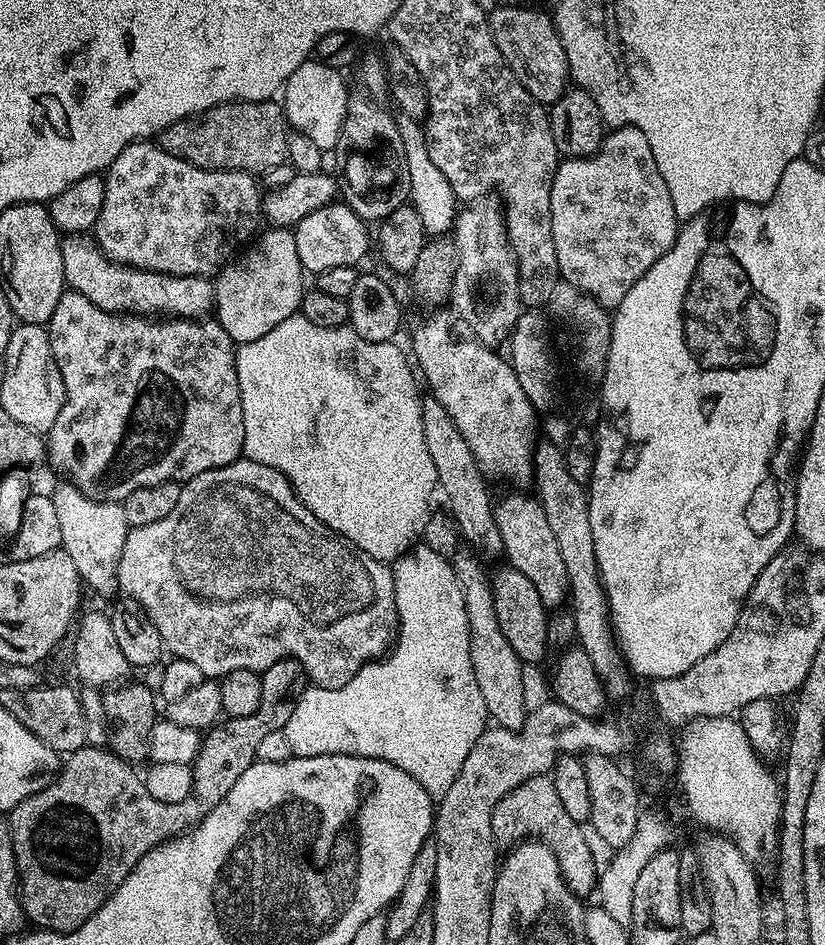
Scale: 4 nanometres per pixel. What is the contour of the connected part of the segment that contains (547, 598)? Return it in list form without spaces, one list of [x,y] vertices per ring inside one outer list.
[[[535,495],[528,496],[504,496],[495,501],[492,509],[494,522],[498,524],[498,530],[502,534],[503,559],[518,574],[526,574],[542,597],[545,608],[556,610],[565,603],[568,595],[568,579],[566,578],[566,566],[562,562],[562,554],[558,551],[558,541],[554,539],[554,533],[546,523],[546,514],[542,514],[542,506]]]

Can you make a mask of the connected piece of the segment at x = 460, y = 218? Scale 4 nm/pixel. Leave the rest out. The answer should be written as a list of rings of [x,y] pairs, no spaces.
[[[486,195],[461,207],[456,213],[454,239],[456,269],[450,297],[451,311],[468,323],[467,331],[480,343],[500,346],[496,344],[503,340],[505,343],[511,337],[522,311],[516,255],[508,241],[501,201]]]

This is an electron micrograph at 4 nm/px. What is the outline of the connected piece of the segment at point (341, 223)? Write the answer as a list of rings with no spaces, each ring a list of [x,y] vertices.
[[[333,202],[306,214],[302,222],[295,226],[298,242],[298,258],[305,273],[315,274],[322,270],[331,270],[334,266],[356,266],[360,259],[370,252],[370,228],[361,216],[354,214],[350,205]]]

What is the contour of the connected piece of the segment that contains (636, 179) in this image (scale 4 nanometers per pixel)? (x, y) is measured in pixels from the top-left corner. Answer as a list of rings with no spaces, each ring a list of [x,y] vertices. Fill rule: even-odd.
[[[631,126],[612,128],[605,135],[600,151],[595,152],[593,156],[573,156],[561,159],[557,163],[556,173],[550,186],[550,230],[553,234],[554,254],[558,258],[561,281],[584,292],[580,294],[595,300],[603,308],[616,309],[622,298],[626,298],[630,286],[634,286],[634,282],[638,282],[638,278],[642,278],[642,274],[646,274],[646,270],[650,270],[650,266],[654,266],[654,262],[658,262],[662,254],[672,249],[678,231],[678,217],[674,210],[674,202],[670,202],[670,190],[666,190],[666,182],[662,182],[662,174],[658,174],[658,162],[654,162],[654,150],[650,150],[650,142],[646,142],[646,134],[642,134],[642,130]]]

